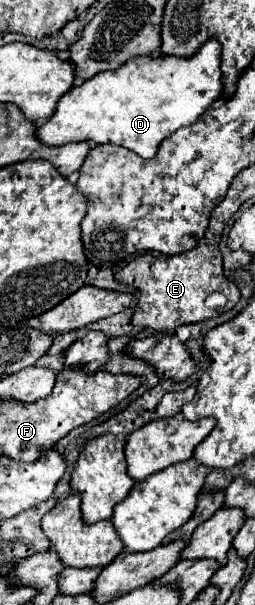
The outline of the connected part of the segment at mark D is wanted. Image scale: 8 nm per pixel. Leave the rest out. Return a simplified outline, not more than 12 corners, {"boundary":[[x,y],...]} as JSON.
{"boundary":[[220,44],[140,56],[60,98],[44,146],[154,158],[220,96]]}

